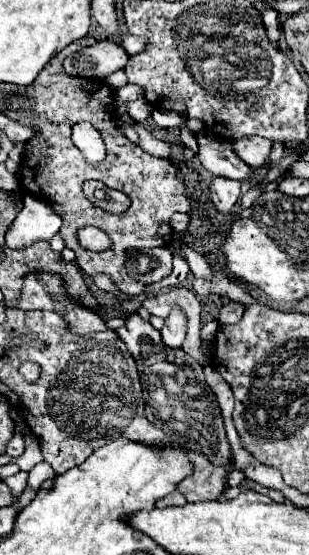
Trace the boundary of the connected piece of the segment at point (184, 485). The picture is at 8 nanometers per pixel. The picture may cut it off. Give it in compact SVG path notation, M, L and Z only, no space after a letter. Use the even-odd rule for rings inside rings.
M189 451L189 459L195 465L195 473L185 481L181 481L177 489L185 495L189 503L219 499L221 489L225 487L225 467L213 465L209 459L191 451Z

